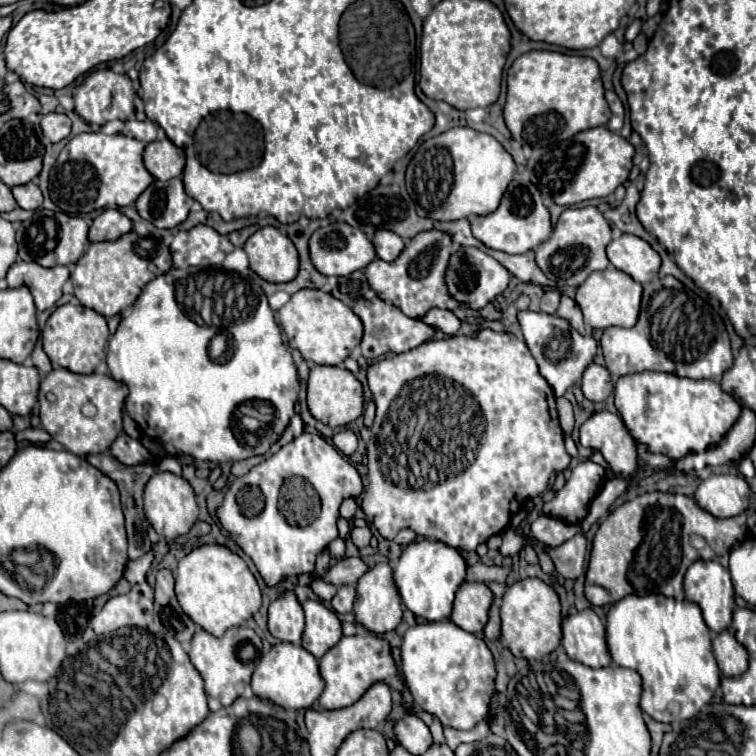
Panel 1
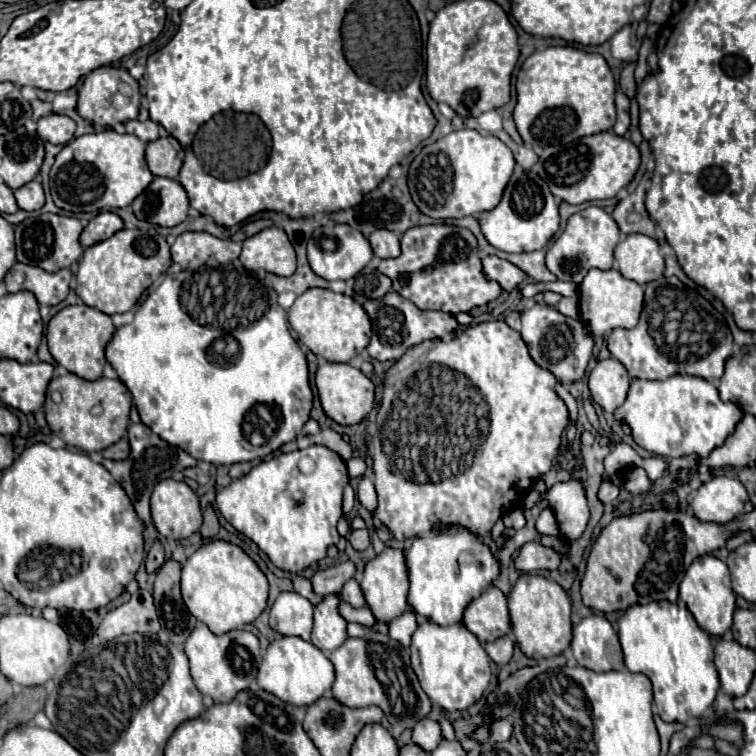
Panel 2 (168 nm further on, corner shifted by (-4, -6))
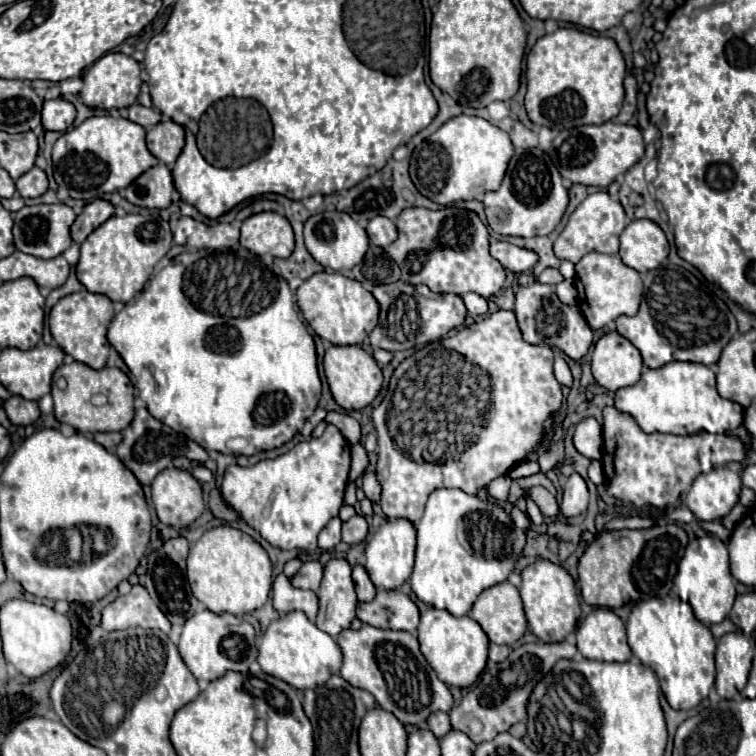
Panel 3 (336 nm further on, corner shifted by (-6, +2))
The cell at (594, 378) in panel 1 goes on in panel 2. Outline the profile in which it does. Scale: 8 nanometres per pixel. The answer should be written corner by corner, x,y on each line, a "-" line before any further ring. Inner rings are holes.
613,358
599,360
589,374
589,390
593,402
611,414
625,402
629,384
631,378
625,366

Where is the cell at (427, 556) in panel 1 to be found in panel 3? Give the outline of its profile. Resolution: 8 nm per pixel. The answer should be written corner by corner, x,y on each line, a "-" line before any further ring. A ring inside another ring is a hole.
439,488
431,492
425,514
417,524
417,552
415,552
415,568
411,574
411,590
421,602
427,602
435,608
449,610
453,616
469,614
477,596
495,584
501,584
509,578
515,568
515,562
521,556
521,548
525,544
525,532
507,520
505,508
495,500
481,500
479,496
471,496
463,490
455,488

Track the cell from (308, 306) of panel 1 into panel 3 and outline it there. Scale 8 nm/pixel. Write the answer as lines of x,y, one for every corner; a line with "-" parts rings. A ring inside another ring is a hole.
319,272
297,288
297,306
317,336
331,344
361,344
377,324
379,302
357,280
339,272

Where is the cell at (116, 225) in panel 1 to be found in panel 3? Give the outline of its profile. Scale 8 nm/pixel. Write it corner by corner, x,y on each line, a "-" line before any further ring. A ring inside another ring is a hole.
93,200
89,202
83,212
77,216
75,224
71,226
71,240
75,244
81,244
97,226
101,226
105,220
113,216
113,204
107,200

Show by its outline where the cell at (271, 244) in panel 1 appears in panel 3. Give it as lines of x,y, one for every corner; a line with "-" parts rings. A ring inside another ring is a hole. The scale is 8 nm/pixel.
277,212
251,214
241,224
241,244
255,254
287,258
295,246
291,224

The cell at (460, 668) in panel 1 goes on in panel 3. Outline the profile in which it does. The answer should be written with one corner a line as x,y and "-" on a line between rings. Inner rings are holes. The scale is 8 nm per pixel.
429,608
425,614
421,614
417,638
427,662
437,672
437,676
449,686
461,686
461,688
471,686
487,664
489,638
471,616
457,618
451,616
447,610

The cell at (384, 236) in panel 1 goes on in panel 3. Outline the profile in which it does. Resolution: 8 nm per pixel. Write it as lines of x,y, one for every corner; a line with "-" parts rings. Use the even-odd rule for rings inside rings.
375,216
375,220
369,220
367,224
367,236
371,244
385,248
393,240
397,240
397,226
393,224
393,220
387,220
385,216

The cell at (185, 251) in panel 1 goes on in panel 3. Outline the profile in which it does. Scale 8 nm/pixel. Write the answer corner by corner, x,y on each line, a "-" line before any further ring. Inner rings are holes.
183,216
179,218
179,224
173,236
177,244
187,244
195,250
203,250
203,248
219,250
219,248
231,248
233,244
239,242
239,228
225,222
207,226
189,216

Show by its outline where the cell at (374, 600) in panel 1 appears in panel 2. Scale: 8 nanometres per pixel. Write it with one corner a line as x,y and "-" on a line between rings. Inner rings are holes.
385,548
383,554
373,558
363,572
361,580
361,590
365,594
365,602
377,622
389,624
391,620
399,618
407,610
407,590
409,590
409,580
407,580
407,568
405,568
405,556
401,550

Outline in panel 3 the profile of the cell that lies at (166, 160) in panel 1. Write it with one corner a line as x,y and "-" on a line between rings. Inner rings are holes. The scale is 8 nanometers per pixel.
161,120
147,132
147,148
165,164
173,164
185,144
185,130
173,120

